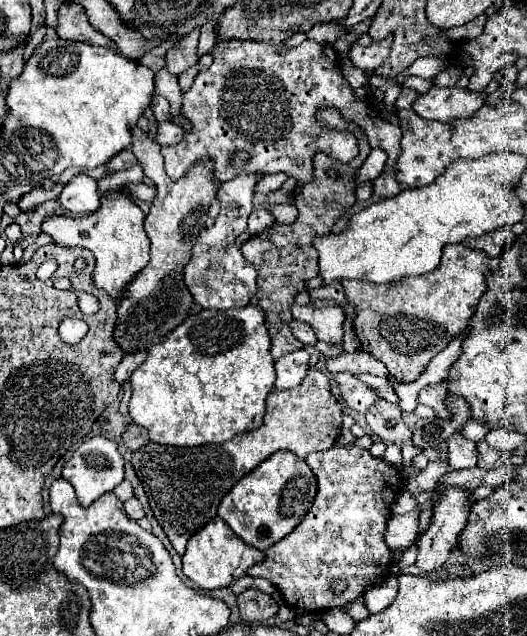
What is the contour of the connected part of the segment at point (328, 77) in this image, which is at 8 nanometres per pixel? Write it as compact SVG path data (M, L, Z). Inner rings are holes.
M305 40L297 48L287 48L285 44L279 46L267 46L263 42L217 42L217 48L213 50L213 64L209 70L203 70L197 74L193 86L183 94L181 102L181 118L191 122L191 130L183 132L183 140L173 146L163 146L161 154L165 158L165 170L171 180L179 180L187 168L191 168L193 162L201 158L211 158L215 162L215 178L219 182L227 182L235 178L237 174L271 174L271 172L285 172L287 176L293 176L299 180L299 184L305 184L311 180L313 170L313 154L317 152L317 140L327 132L315 116L321 108L337 108L341 114L347 116L349 122L357 122L359 128L365 128L365 134L373 148L383 148L387 152L387 166L373 180L373 192L375 196L395 196L403 190L403 186L397 182L397 168L395 162L401 154L401 128L393 126L379 118L377 110L371 106L369 100L355 100L355 94L349 86L349 82L343 78L339 68L337 52L329 46L329 58L325 54L325 46ZM233 152L247 152L249 160L243 166L233 166L231 158Z

